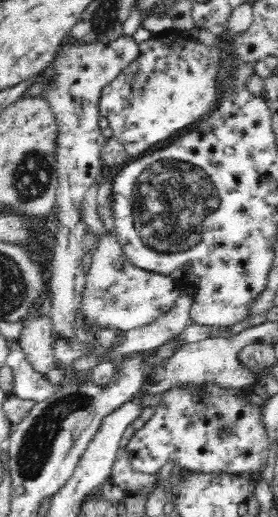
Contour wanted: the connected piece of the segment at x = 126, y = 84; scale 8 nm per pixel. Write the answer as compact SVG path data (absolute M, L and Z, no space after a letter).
M172 29L138 45L136 59L105 87L99 99L99 113L107 118L113 135L124 144L128 155L140 155L152 145L158 145L160 141L178 135L194 121L200 121L210 114L220 98L219 81L222 67L222 51L219 44L206 46L199 41L185 41L179 30Z

